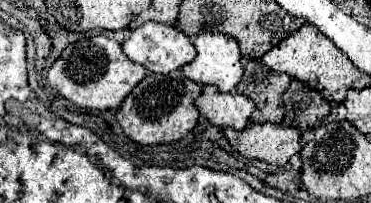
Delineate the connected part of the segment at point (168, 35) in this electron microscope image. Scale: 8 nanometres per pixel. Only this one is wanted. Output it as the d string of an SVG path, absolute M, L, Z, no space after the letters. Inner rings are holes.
M147 21L145 25L137 27L131 33L131 37L121 43L121 49L131 61L143 65L151 73L171 73L175 69L181 69L185 63L189 63L197 55L191 39L185 33L181 33L179 29L171 25L163 25L155 21Z

